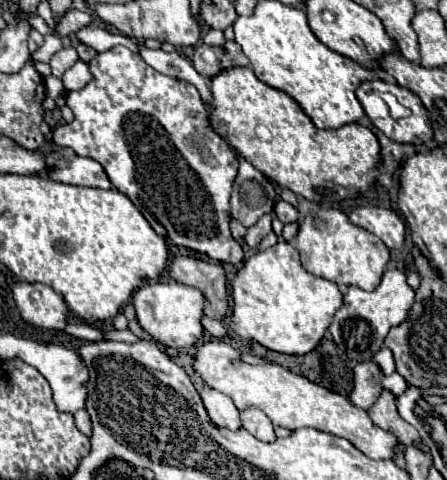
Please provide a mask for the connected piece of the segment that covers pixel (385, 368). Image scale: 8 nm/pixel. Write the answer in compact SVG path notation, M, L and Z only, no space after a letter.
M382 346L382 348L376 352L374 360L378 362L378 366L382 368L382 372L384 372L384 374L392 374L392 372L396 370L396 364L394 364L394 356L392 356L392 352L390 352L386 346Z

